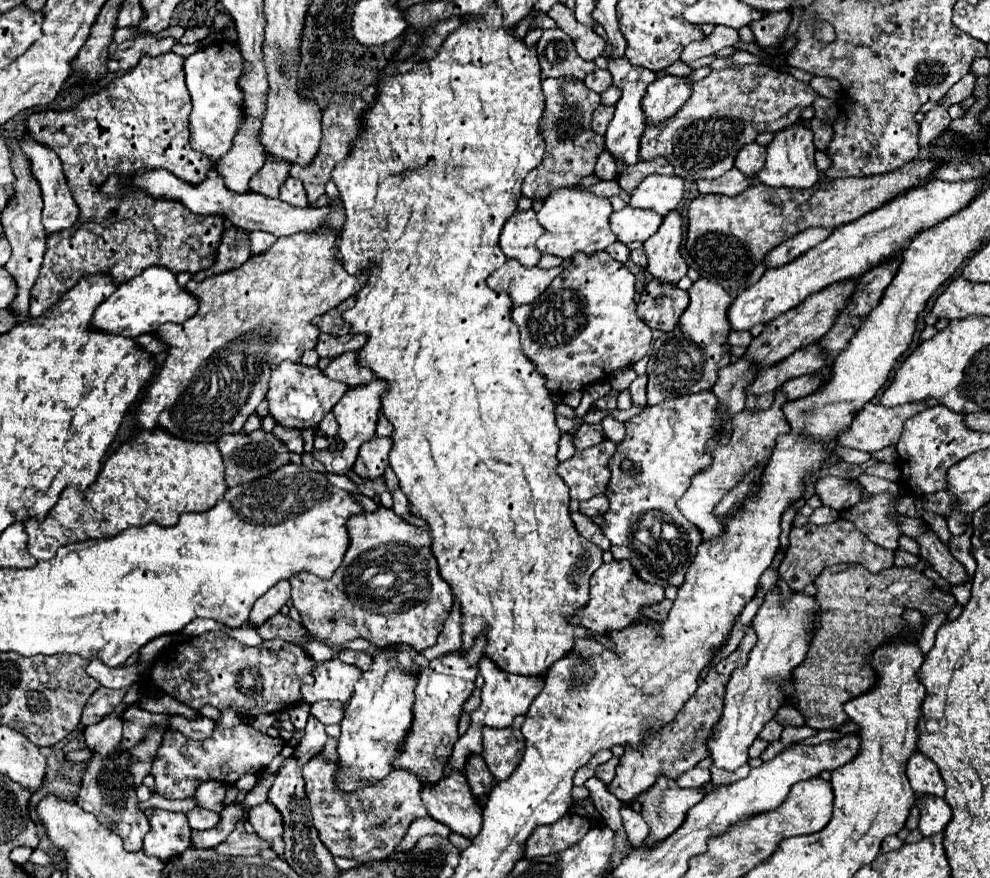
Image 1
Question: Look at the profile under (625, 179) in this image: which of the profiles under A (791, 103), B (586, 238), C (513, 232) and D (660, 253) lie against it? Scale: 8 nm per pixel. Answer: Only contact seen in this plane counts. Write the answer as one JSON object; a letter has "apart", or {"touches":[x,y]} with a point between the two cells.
{"A":{"touches":[663,159]},"B":"apart","C":"apart","D":"apart"}

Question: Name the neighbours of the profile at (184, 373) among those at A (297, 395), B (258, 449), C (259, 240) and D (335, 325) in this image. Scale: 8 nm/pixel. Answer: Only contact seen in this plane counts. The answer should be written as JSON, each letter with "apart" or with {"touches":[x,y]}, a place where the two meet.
{"A":{"touches":[272,371]},"B":{"touches":[226,435]},"C":{"touches":[266,249]},"D":{"touches":[320,315]}}

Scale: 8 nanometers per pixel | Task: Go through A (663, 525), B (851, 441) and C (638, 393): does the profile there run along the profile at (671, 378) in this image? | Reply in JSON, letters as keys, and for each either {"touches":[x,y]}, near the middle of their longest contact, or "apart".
{"A":{"touches":[679,396]},"B":"apart","C":{"touches":[645,389]}}

